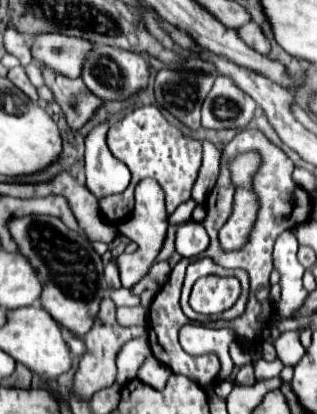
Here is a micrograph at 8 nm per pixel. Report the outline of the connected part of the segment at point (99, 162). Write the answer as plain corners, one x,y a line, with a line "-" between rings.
103,122
85,138
85,176
87,188
97,196
123,192
131,182
129,168
107,148
109,124

